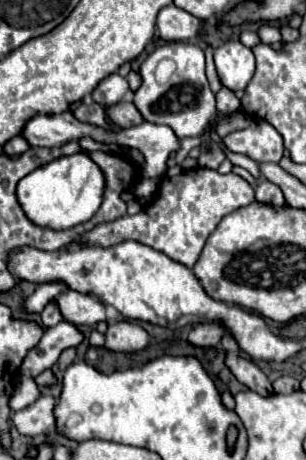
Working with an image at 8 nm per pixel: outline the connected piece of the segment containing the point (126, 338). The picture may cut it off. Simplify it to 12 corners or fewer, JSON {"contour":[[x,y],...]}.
{"contour":[[131,321],[109,325],[105,347],[133,353],[149,345],[151,335]]}

